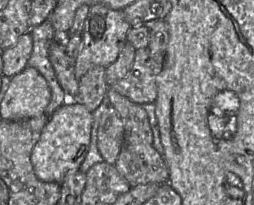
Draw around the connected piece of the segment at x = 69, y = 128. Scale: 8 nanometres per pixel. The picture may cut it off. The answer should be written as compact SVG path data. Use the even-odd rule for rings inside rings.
M69 99L48 118L31 154L33 170L38 179L61 185L68 173L80 168L90 145L92 123L92 112L83 104Z

